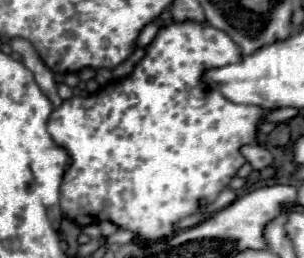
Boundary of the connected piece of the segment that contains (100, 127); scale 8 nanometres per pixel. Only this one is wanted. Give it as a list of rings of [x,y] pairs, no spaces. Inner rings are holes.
[[[171,22],[167,28],[161,28],[157,38],[147,46],[145,58],[135,66],[131,76],[109,82],[99,90],[101,94],[91,94],[87,98],[73,96],[53,110],[53,118],[49,118],[49,134],[59,146],[69,150],[71,160],[61,186],[63,216],[79,226],[111,220],[119,228],[135,230],[141,238],[153,240],[173,234],[173,224],[195,214],[199,200],[213,202],[245,162],[239,148],[255,140],[263,110],[257,110],[257,106],[225,102],[221,94],[213,94],[203,106],[191,106],[189,96],[201,94],[201,70],[207,70],[209,66],[225,66],[225,62],[237,62],[237,58],[241,58],[237,44],[227,34],[221,34],[221,30],[213,30],[207,22]]]

